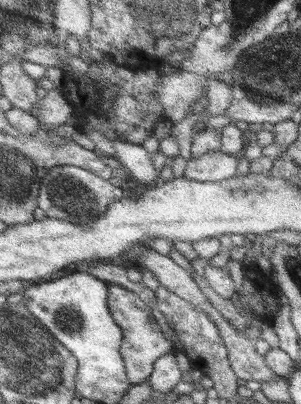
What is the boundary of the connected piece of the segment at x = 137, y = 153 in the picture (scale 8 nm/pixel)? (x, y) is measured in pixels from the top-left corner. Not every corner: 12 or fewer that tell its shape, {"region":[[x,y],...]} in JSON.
{"region":[[116,139],[121,170],[143,184],[160,182],[154,153]]}

